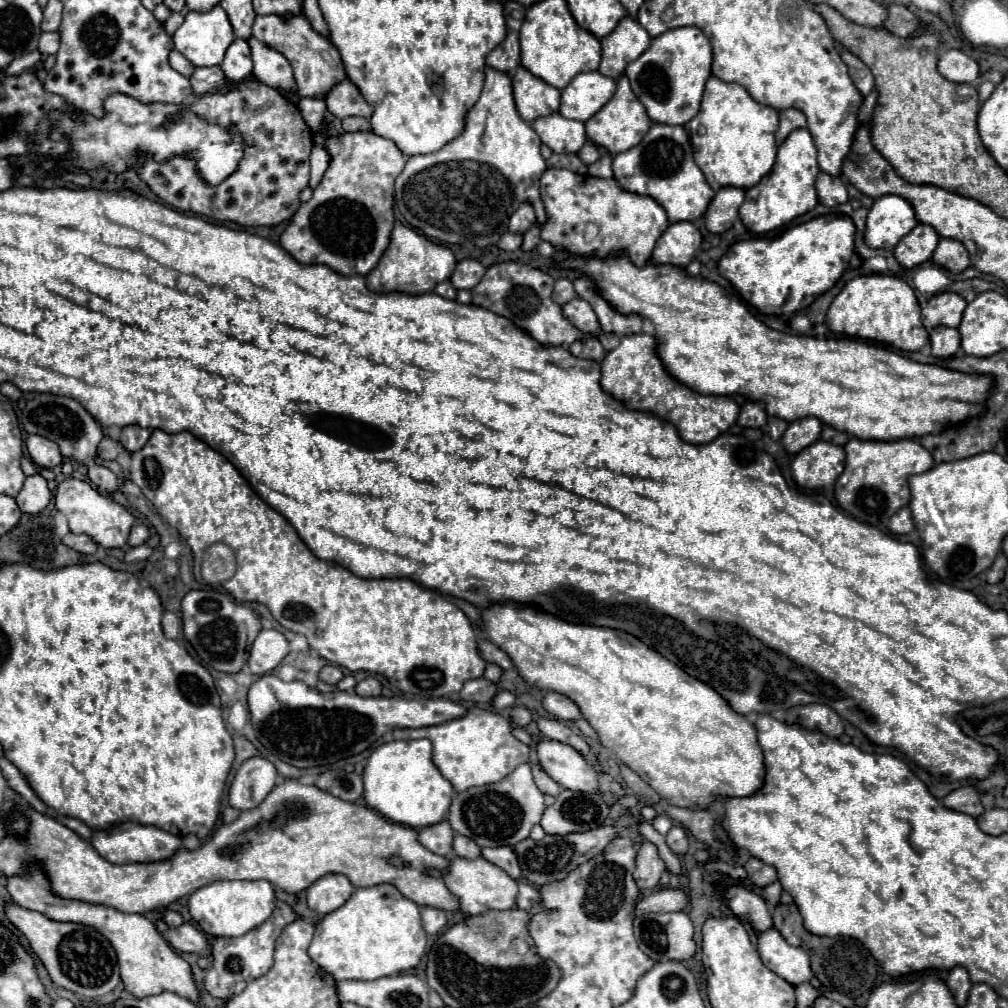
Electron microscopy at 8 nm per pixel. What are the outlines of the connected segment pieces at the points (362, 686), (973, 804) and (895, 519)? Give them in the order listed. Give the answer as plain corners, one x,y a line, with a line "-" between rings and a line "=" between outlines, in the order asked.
374,676
364,678
364,680
358,682
356,688
354,688
354,692
356,692
358,696
380,696
380,690
382,690
382,686
380,686
380,682
378,682
=
962,786
954,792
950,792
944,798
944,806
962,814
968,814
972,818
978,818
984,812
984,806
980,802
980,792
974,786
=
908,506
900,508
900,510
890,518
888,530
890,530
892,534
908,534
908,532
914,530
914,522
912,522
912,514
910,514
910,508
908,508

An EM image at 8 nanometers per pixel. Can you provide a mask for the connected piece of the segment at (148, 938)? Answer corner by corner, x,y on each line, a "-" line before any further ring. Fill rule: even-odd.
38,864
32,866
32,876
30,878
8,878
8,892
16,904
28,910
36,910
52,920
58,922
80,922
86,926
96,928
102,932
114,946
118,954
118,964
120,964
120,976
124,982
124,990
130,992
136,998
146,998
152,994
162,994
162,992
174,992
180,994
182,998
188,998
190,1002
198,1002
202,992
196,984
192,966
176,952
168,942
164,942
162,934
156,930
156,924
150,922
142,914
124,914
108,906
96,906
80,900
60,900
54,898
48,890
48,882
40,870

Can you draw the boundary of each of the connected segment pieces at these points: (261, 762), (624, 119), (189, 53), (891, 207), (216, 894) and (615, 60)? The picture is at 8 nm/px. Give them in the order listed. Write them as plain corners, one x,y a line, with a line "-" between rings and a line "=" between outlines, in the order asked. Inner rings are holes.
260,756
248,758
236,772
230,786
230,806
248,810
256,808
276,786
278,772
276,766
=
622,74
618,78
618,88
616,88
614,96
610,98
610,102
600,112
596,112
590,120
586,120
586,134
588,134
590,142
594,142
596,146
604,148
606,152
620,154
620,152
630,150
632,146
640,144
644,134
650,130
650,126
652,126
652,120
648,118
642,102
630,90
628,78
=
216,6
206,14
188,12
174,34
174,48
194,66
218,66
232,40
230,20
226,12
=
894,194
880,196
868,212
868,228
864,240
870,248
894,250
902,236
906,236
918,222
912,206
=
224,880
224,882
214,882
204,888
198,888
190,898
188,898
188,908
192,918
200,924
200,928
214,936
244,936
248,930
254,930
260,926
260,922
266,922
272,916
272,910
276,906
276,892
274,886
268,880
=
630,16
622,18
616,30
602,40
602,62
598,72
610,78
618,78
624,68
636,60
648,46
650,34

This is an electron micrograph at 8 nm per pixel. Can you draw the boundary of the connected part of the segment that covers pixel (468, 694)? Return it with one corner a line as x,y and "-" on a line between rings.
476,678
476,680
468,680
464,684
464,688
460,690
460,698
468,704
484,704
490,702
496,696
498,688
494,682
486,680
486,678

